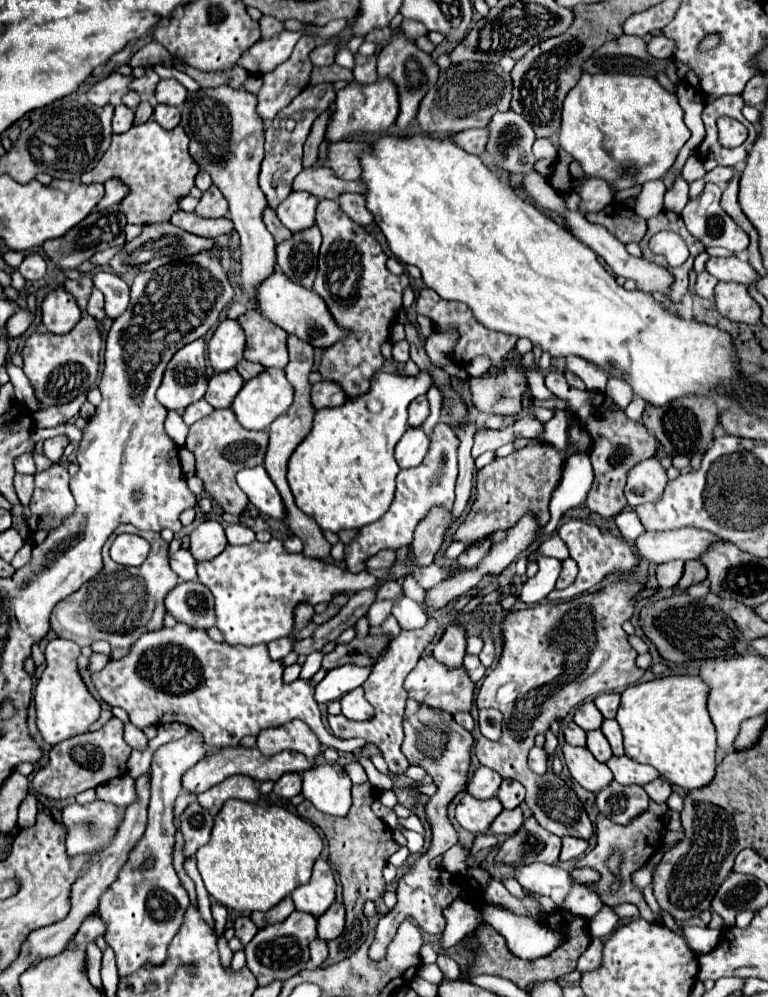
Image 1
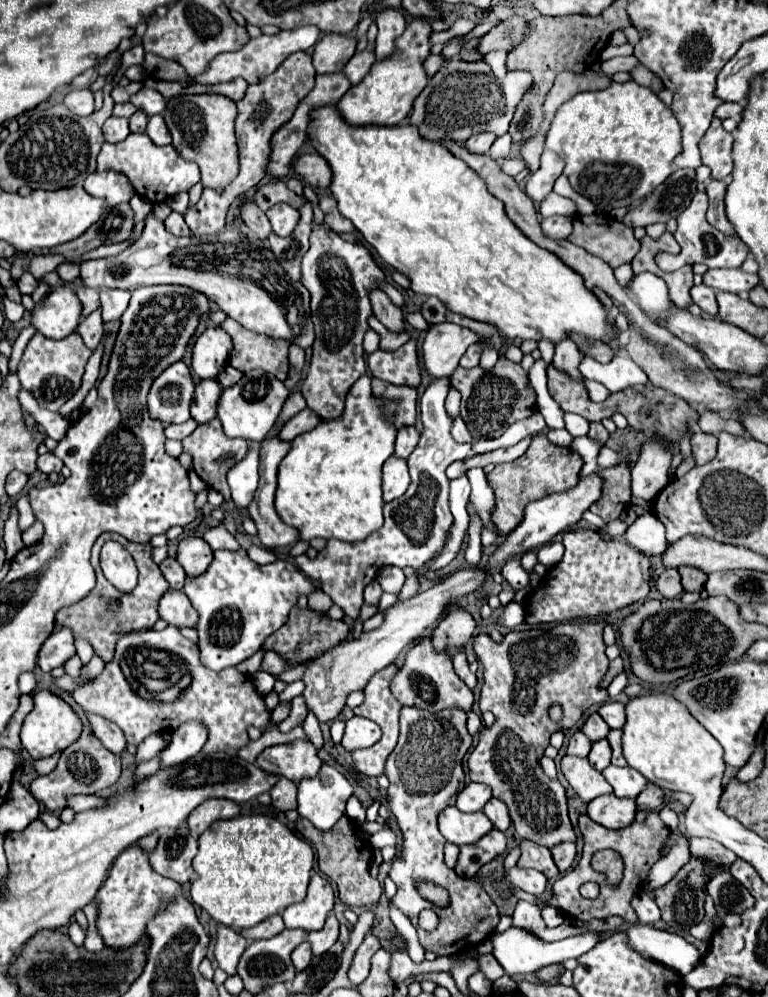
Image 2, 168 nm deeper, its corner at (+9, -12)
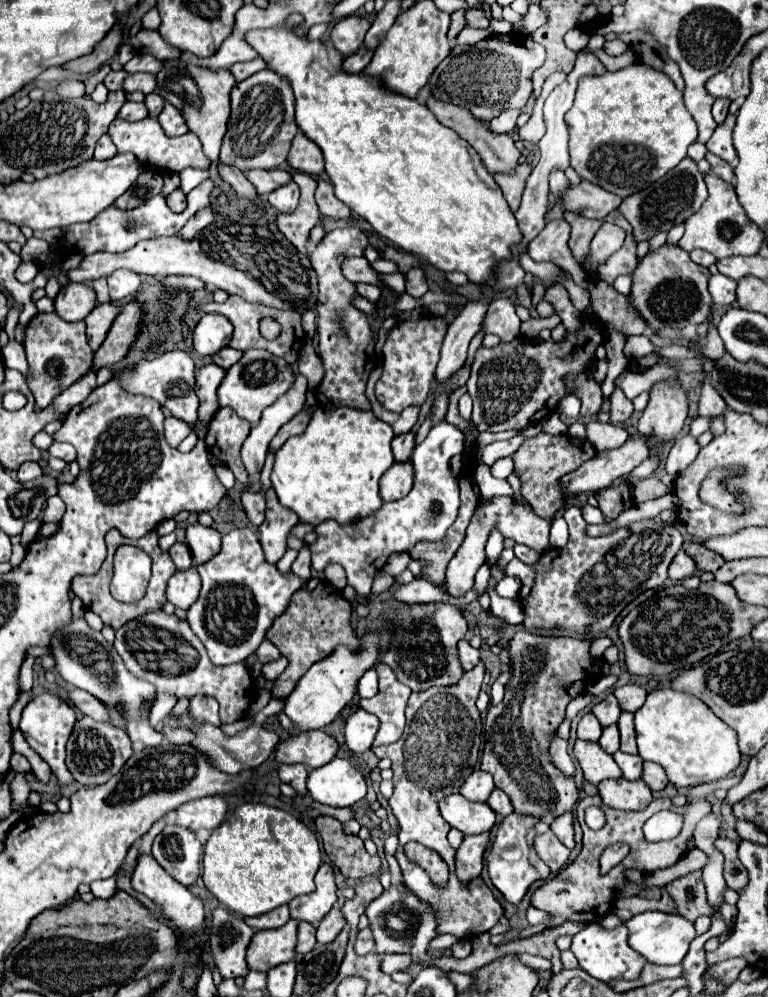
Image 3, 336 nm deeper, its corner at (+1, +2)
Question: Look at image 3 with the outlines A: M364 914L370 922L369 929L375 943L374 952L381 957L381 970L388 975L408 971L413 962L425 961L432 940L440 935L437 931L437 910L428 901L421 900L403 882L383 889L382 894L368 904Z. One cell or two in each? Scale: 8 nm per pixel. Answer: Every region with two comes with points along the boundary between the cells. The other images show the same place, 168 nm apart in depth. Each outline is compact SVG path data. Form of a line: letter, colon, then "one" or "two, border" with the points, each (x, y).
A: two, border (381, 957), (385, 953), (407, 953), (414, 961)

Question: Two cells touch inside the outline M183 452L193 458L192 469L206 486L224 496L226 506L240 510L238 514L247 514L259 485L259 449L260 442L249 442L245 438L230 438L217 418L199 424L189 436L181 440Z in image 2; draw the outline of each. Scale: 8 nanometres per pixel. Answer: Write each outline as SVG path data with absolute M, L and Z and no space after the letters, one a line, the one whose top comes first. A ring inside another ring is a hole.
M217 418L210 420L204 424L199 424L196 430L193 430L189 436L181 440L183 452L190 454L193 458L192 469L198 477L205 482L206 486L213 490L220 492L224 496L226 506L232 506L231 492L227 483L227 474L236 466L238 462L242 461L248 449L250 442L245 438L230 438L222 427L222 423Z
M250 442L250 447L248 449L248 454L246 457L242 459L242 461L238 462L236 466L232 467L232 469L227 474L227 483L229 486L229 490L231 492L231 503L233 508L235 507L240 510L238 514L244 515L247 514L247 510L254 499L256 490L259 485L259 449L260 442Z

